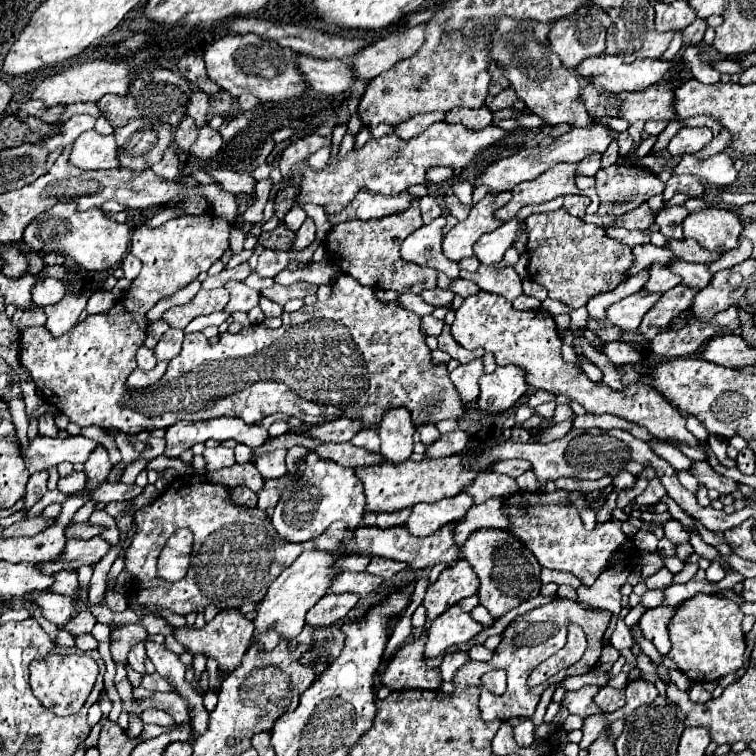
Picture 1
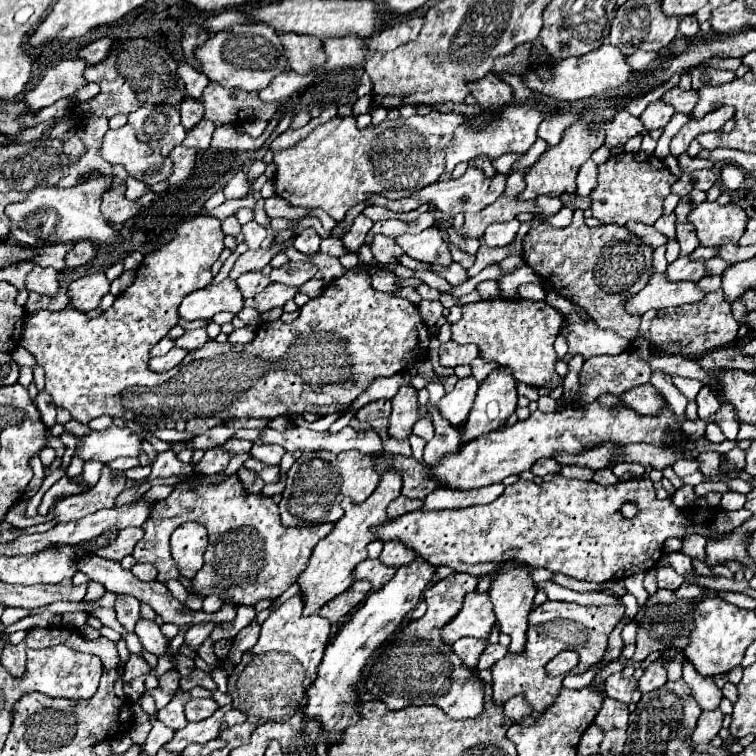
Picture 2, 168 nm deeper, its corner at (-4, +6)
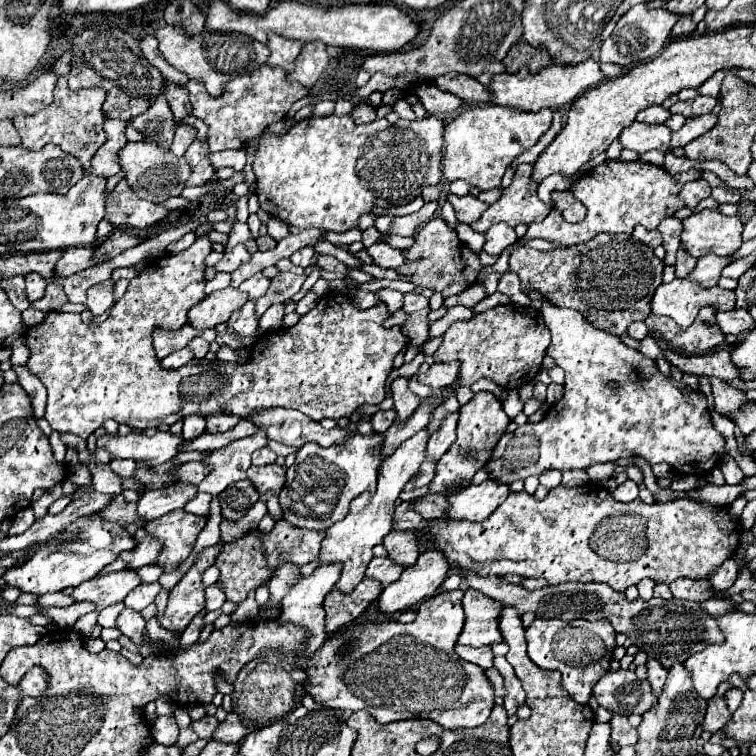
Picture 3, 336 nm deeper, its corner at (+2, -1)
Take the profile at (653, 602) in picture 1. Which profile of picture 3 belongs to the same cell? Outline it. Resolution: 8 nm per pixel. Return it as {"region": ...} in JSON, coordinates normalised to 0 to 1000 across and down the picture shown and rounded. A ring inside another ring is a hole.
{"region":[[[937,791],[931,796],[926,796],[926,804],[939,812],[939,815],[950,815],[958,812],[963,807],[971,807],[971,799],[966,794],[950,794],[950,791]]]}

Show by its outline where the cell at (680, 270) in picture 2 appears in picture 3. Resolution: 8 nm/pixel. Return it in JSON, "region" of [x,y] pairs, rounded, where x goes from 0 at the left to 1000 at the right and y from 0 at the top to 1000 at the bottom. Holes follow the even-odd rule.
{"region":[[[929,339],[921,347],[921,354],[910,362],[910,370],[918,370],[929,376],[929,381],[942,381],[952,370],[955,354],[966,347],[966,341],[952,341],[952,339]]]}

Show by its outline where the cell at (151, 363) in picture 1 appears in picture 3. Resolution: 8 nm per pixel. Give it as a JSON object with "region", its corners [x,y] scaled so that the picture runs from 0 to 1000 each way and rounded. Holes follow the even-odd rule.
{"region":[[[243,429],[243,434],[233,437],[233,439],[217,439],[217,437],[206,437],[204,439],[204,466],[206,466],[206,474],[214,476],[217,471],[233,466],[233,463],[241,463],[251,447],[259,447],[265,439],[251,434],[249,429]]]}

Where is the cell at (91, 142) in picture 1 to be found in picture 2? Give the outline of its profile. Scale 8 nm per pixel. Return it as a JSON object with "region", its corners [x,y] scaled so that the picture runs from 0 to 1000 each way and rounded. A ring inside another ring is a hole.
{"region":[[[172,165],[153,173],[143,173],[135,189],[135,205],[148,218],[161,218],[172,234],[193,242],[196,247],[220,239],[228,229],[225,208],[204,202],[193,189],[183,187],[183,179]]]}

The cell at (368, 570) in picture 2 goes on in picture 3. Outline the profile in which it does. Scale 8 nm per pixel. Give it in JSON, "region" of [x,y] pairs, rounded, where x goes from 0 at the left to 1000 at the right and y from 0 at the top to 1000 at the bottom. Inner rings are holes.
{"region":[[[495,735],[489,741],[487,751],[484,751],[484,762],[500,767],[505,775],[513,775],[521,767],[526,767],[526,762],[532,759],[532,754],[534,751],[526,749],[526,746],[519,746],[519,741],[513,741],[513,738],[497,738]]]}

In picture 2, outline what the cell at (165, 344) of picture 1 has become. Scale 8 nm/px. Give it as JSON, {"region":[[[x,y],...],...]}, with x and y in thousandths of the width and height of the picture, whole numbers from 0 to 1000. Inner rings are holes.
{"region":[[[267,433],[267,435],[259,435],[259,438],[246,438],[238,448],[233,448],[233,456],[246,462],[246,464],[257,464],[257,462],[267,459],[275,448],[278,446],[272,440],[272,433]]]}

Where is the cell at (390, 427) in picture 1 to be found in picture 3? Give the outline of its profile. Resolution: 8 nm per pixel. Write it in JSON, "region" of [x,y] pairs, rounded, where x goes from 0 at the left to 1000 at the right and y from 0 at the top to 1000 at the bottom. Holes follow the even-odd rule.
{"region":[[[524,500],[519,505],[519,521],[521,521],[521,542],[524,542],[524,556],[537,558],[548,542],[556,534],[556,526],[540,516],[540,500]]]}

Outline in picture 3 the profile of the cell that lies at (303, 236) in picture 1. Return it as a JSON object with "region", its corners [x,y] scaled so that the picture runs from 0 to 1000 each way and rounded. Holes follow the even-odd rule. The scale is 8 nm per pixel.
{"region":[[[402,325],[384,339],[384,347],[392,349],[392,352],[399,352],[399,354],[407,354],[413,349],[413,341],[415,341],[415,328]]]}

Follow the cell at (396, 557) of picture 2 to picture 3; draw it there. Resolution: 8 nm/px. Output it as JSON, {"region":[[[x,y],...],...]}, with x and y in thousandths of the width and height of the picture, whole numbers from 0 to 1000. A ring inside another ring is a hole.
{"region":[[[516,704],[505,722],[513,728],[513,738],[526,749],[545,749],[556,733],[550,709],[545,709],[545,704]]]}

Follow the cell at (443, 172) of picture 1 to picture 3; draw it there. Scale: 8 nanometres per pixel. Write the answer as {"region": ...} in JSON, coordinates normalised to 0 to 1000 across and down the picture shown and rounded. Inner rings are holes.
{"region":[[[622,140],[606,151],[587,172],[587,209],[585,228],[590,238],[616,238],[635,251],[651,251],[661,246],[667,225],[683,206],[704,196],[712,183],[730,164],[730,146],[690,148],[675,140]]]}

